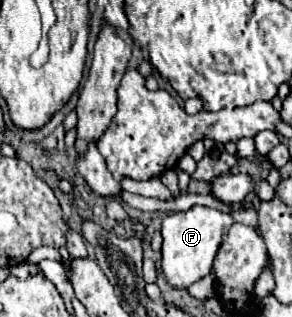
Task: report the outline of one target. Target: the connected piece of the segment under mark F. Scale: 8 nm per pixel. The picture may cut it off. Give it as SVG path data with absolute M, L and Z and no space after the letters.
M192 206L186 212L170 212L162 222L162 268L168 282L176 288L188 288L212 270L212 262L224 240L224 228L232 224L226 212L208 206Z

